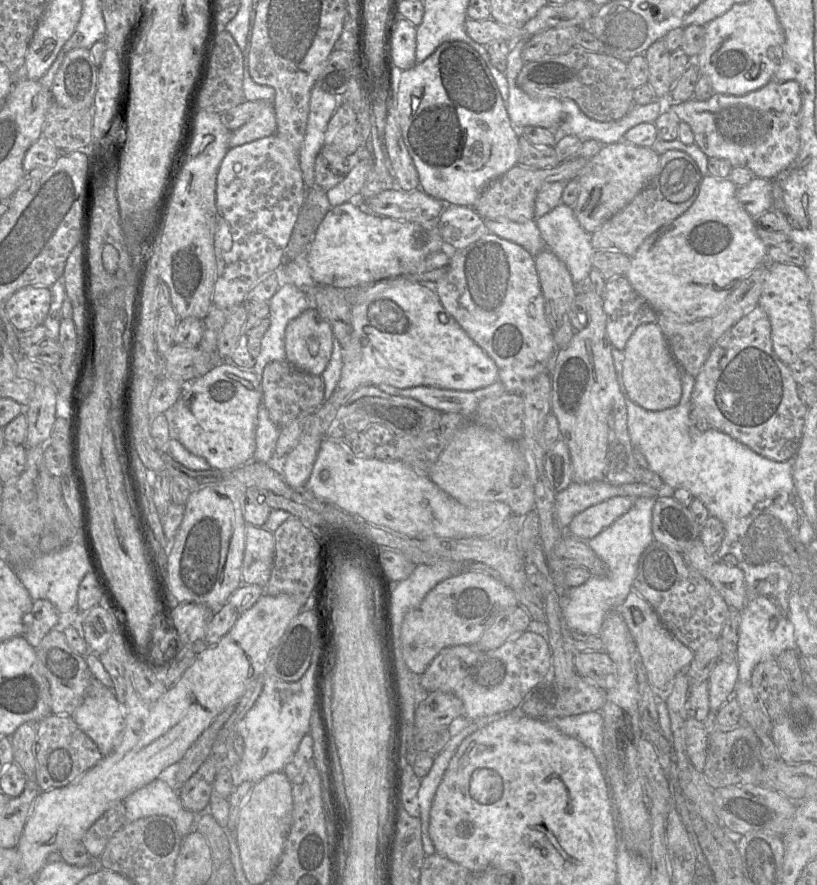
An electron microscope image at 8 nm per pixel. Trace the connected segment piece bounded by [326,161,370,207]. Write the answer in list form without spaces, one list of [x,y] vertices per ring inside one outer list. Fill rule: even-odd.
[[[360,161],[345,178],[326,192],[332,207],[339,206],[357,198],[365,184],[370,170],[370,161]]]

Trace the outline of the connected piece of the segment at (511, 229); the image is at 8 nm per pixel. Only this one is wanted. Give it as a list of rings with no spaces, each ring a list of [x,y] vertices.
[[[484,219],[484,222],[488,232],[522,246],[533,257],[546,248],[534,219],[527,222]]]

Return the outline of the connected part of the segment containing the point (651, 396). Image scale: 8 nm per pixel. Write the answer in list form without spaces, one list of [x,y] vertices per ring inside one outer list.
[[[657,322],[639,325],[628,339],[623,353],[623,381],[635,404],[646,410],[661,411],[679,403],[682,395],[681,369]]]

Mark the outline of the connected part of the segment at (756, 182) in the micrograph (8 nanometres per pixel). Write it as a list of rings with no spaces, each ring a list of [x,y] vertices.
[[[755,176],[746,185],[737,187],[736,197],[752,218],[758,217],[773,208],[772,180]]]

